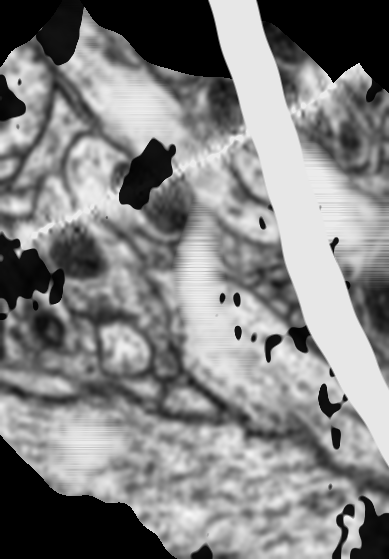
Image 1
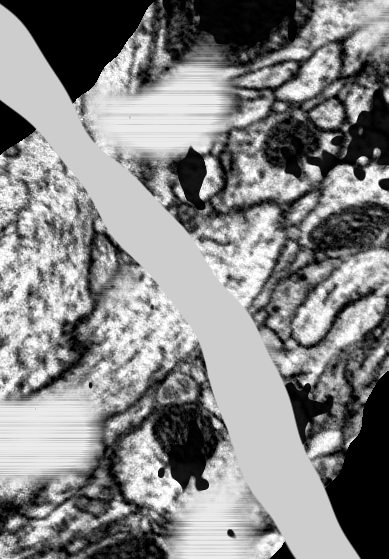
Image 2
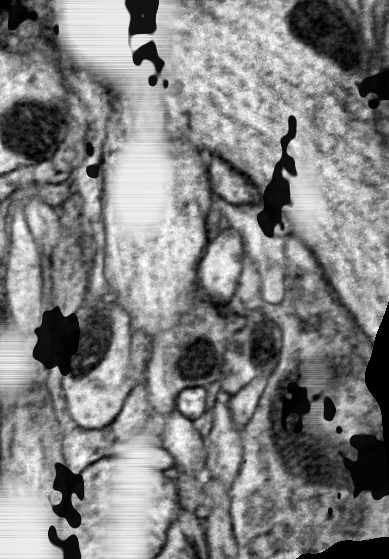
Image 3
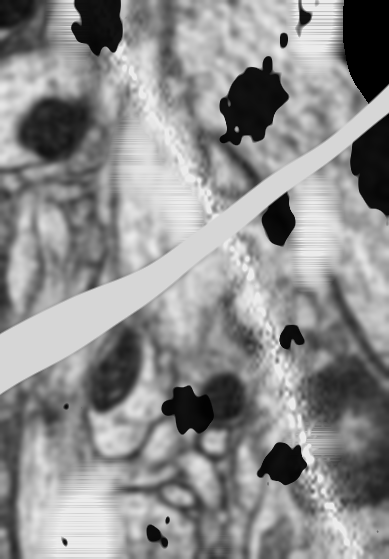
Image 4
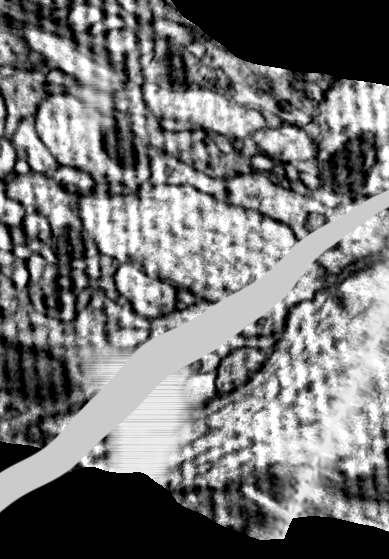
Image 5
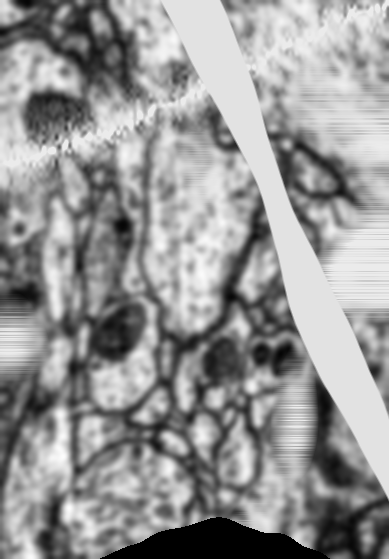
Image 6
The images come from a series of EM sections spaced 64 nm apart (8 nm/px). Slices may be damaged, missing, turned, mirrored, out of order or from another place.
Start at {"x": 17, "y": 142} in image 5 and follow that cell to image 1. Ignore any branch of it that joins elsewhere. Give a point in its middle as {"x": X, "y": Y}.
{"x": 54, "y": 204}

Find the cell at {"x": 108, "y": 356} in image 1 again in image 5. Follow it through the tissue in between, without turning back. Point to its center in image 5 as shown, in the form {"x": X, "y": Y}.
{"x": 150, "y": 299}

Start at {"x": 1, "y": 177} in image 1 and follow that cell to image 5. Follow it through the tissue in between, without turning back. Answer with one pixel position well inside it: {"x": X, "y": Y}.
{"x": 0, "y": 161}

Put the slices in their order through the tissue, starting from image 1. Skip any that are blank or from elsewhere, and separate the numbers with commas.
1, 2, 4, 3, 6, 5

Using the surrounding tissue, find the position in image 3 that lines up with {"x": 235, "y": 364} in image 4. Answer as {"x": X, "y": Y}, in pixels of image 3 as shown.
{"x": 206, "y": 323}

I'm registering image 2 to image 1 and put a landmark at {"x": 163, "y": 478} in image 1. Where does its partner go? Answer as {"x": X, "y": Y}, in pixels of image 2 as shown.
{"x": 38, "y": 232}

